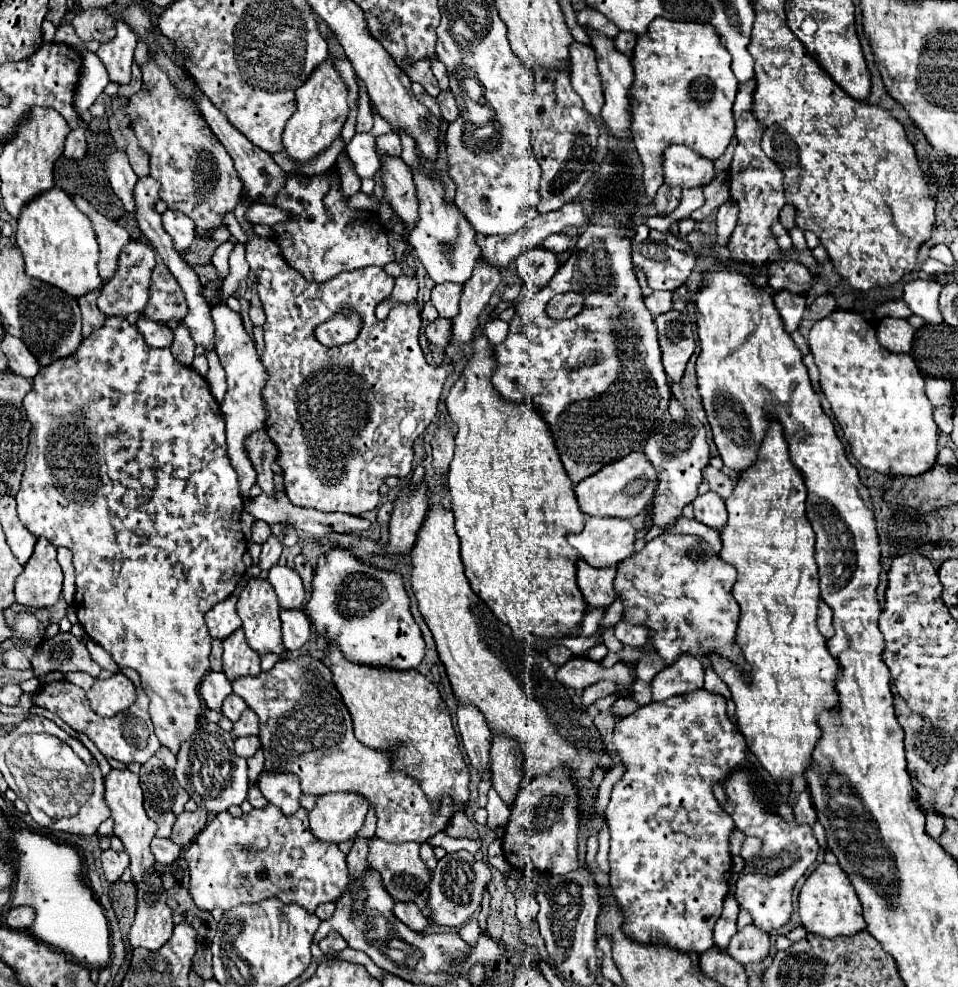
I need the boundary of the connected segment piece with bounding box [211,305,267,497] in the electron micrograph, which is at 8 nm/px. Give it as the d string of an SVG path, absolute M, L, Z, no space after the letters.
M213 305L211 317L213 317L213 325L215 325L215 351L221 359L225 373L227 373L227 393L225 393L225 401L221 405L221 413L223 413L223 419L227 423L229 459L231 459L233 469L239 475L241 495L247 497L249 489L255 485L255 471L253 471L253 465L249 463L249 459L245 459L243 439L245 439L245 435L249 435L249 431L265 429L267 411L265 411L265 401L263 401L261 391L267 383L267 373L265 373L265 367L257 355L255 341L247 335L247 331L243 327L241 315L231 311L227 305Z

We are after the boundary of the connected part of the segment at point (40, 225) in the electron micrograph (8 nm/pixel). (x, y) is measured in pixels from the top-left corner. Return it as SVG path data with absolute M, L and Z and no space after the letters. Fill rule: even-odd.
M53 187L27 203L17 223L17 247L25 259L25 273L53 287L59 287L67 295L79 299L103 287L103 279L97 271L99 247L87 215L83 215L71 201L71 197Z

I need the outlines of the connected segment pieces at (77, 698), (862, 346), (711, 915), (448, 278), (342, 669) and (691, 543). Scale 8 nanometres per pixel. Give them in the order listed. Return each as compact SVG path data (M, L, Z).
M119 669L124 675L126 675L137 688L137 703L133 703L133 707L129 707L127 711L115 715L115 717L101 717L97 713L91 711L89 707L89 701L85 697L85 691L81 687L75 687L73 683L69 681L53 681L53 683L45 683L39 687L39 691L33 695L33 705L35 707L43 707L51 713L55 713L59 719L63 719L71 729L87 735L95 747L109 759L115 759L115 761L121 761L125 765L137 761L137 763L145 763L149 757L153 757L161 743L159 739L155 737L155 731L153 731L153 723L149 719L149 713L147 713L147 705L149 705L149 699L145 695L140 685L139 674L131 669Z
M833 311L819 319L809 333L809 347L821 373L821 389L831 403L831 411L839 421L853 457L867 469L885 475L921 475L933 467L937 457L937 425L933 421L933 405L929 403L923 377L909 355L889 353L879 347L875 327L853 311Z
M705 689L669 697L661 703L653 701L615 725L615 747L627 765L625 775L613 787L611 801L605 809L611 831L611 889L625 913L625 933L639 941L665 941L679 951L703 953L713 947L713 925L721 915L723 901L729 893L729 833L733 821L721 811L713 797L711 785L723 783L729 771L737 767L753 767L747 759L743 735L733 727L725 713L725 697Z
M421 159L423 165L433 173L435 179L425 177L423 173L413 173L415 175L415 185L417 185L417 199L419 199L419 223L413 231L409 231L407 241L415 249L417 257L421 259L423 267L427 269L427 275L435 283L459 283L463 285L469 277L471 271L477 263L477 257L481 255L477 243L475 243L475 231L469 227L469 221L457 211L455 203L445 203L443 201L443 185L435 175L435 163L429 163Z
M329 643L323 653L321 661L331 669L333 685L351 713L355 737L373 749L391 747L395 753L393 765L403 767L419 779L421 789L433 803L433 809L439 807L441 795L445 793L457 803L467 803L469 769L461 757L451 715L437 687L417 669L395 671L347 661L335 643Z
M659 535L649 541L641 553L635 553L629 563L621 563L617 567L617 575L613 581L615 595L623 603L623 617L631 625L643 625L649 629L649 641L653 643L659 657L665 665L673 665L681 655L693 655L699 661L707 659L703 667L711 667L711 655L729 659L737 663L743 673L745 683L749 683L749 663L745 663L743 651L735 643L735 631L739 623L739 605L731 595L733 583L737 579L737 571L733 565L719 559L719 553L707 549L703 539L693 535Z

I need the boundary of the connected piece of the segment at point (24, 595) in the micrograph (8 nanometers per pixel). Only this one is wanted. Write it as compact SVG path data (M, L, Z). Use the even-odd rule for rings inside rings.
M37 539L35 551L15 583L15 599L23 607L41 609L59 601L63 573L57 563L57 549L47 539Z

